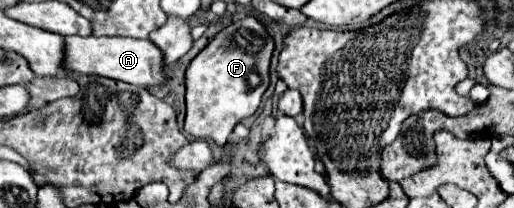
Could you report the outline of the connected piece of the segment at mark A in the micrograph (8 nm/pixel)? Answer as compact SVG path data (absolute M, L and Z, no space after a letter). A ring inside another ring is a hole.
M64 37L64 69L72 75L100 75L132 85L158 85L166 79L162 65L162 51L152 41L128 37Z

